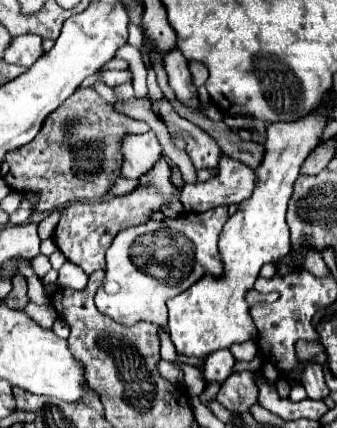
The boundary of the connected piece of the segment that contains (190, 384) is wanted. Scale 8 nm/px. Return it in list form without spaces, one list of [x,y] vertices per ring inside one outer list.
[[[178,361],[172,363],[179,366],[184,372],[185,374],[184,385],[187,388],[186,390],[188,394],[191,397],[199,396],[206,386],[204,377],[202,378],[202,371],[193,366],[180,363]]]

